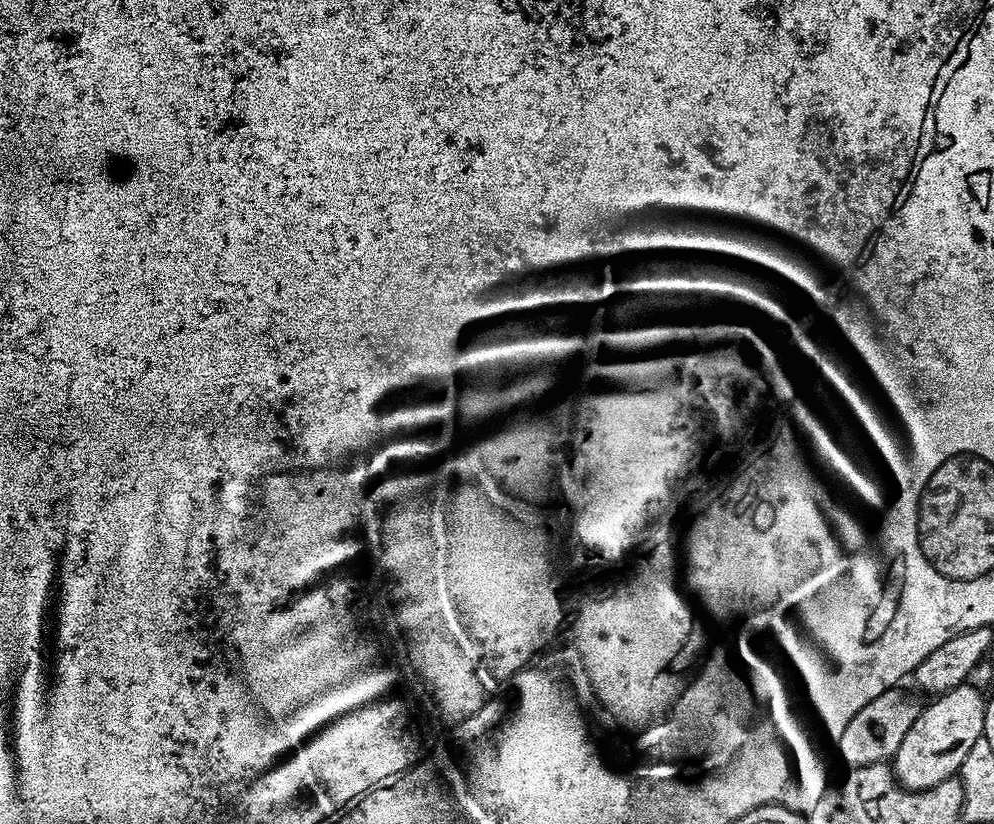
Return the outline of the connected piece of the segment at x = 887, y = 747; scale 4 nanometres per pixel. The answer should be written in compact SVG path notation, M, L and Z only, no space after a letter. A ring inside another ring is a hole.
M897 686L878 694L874 702L862 706L850 722L846 722L846 730L842 730L842 738L835 741L834 748L840 751L840 760L848 768L861 768L870 764L881 764L893 759L902 746L902 738L910 726L920 716L922 707L921 701L916 701L914 697L907 696L903 692L903 687Z

